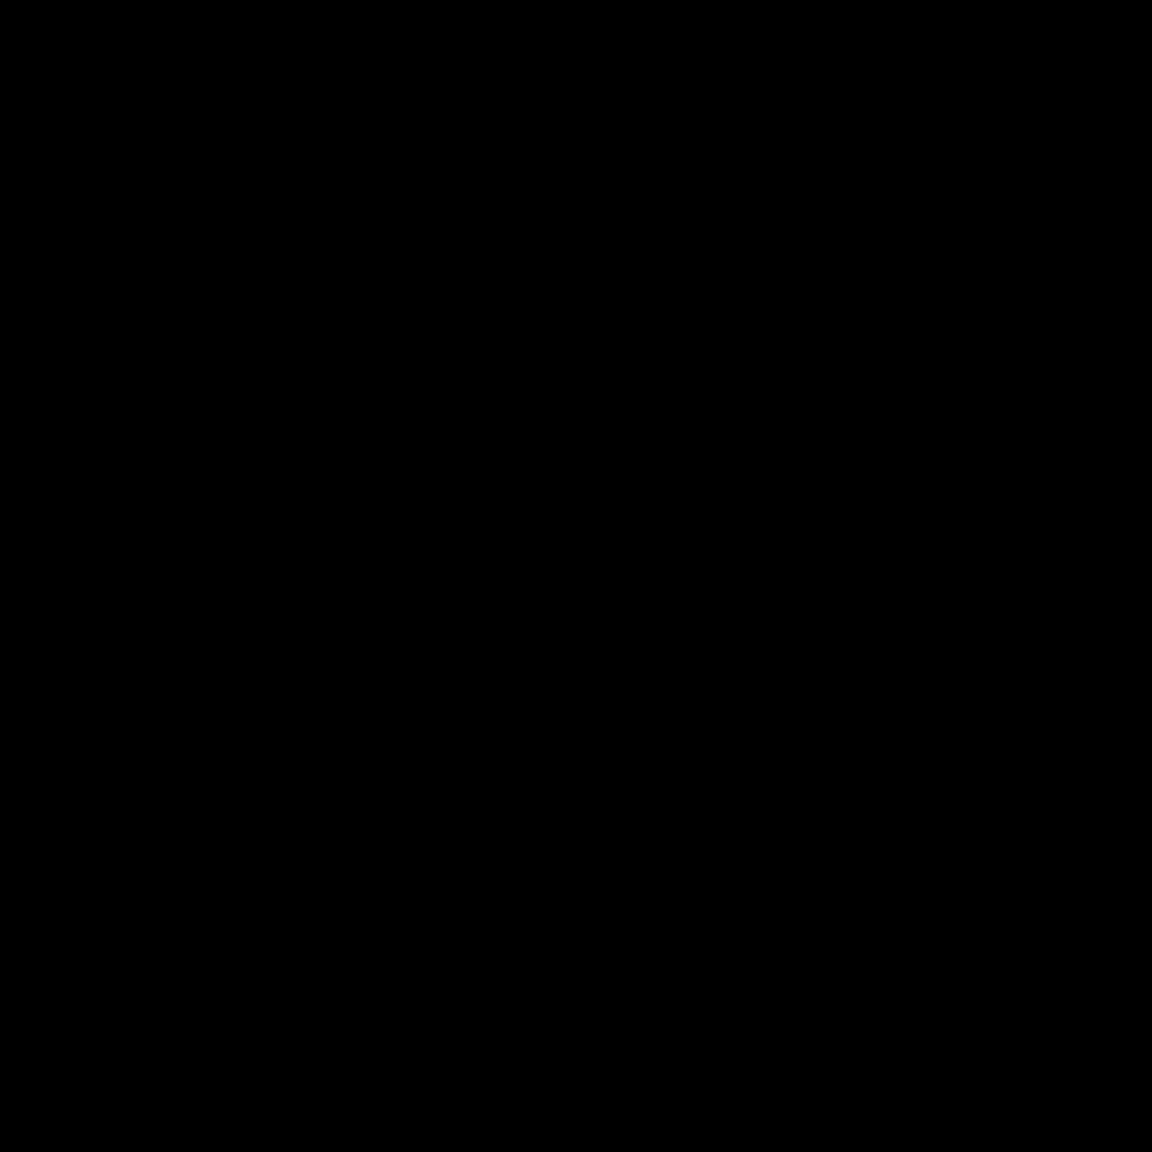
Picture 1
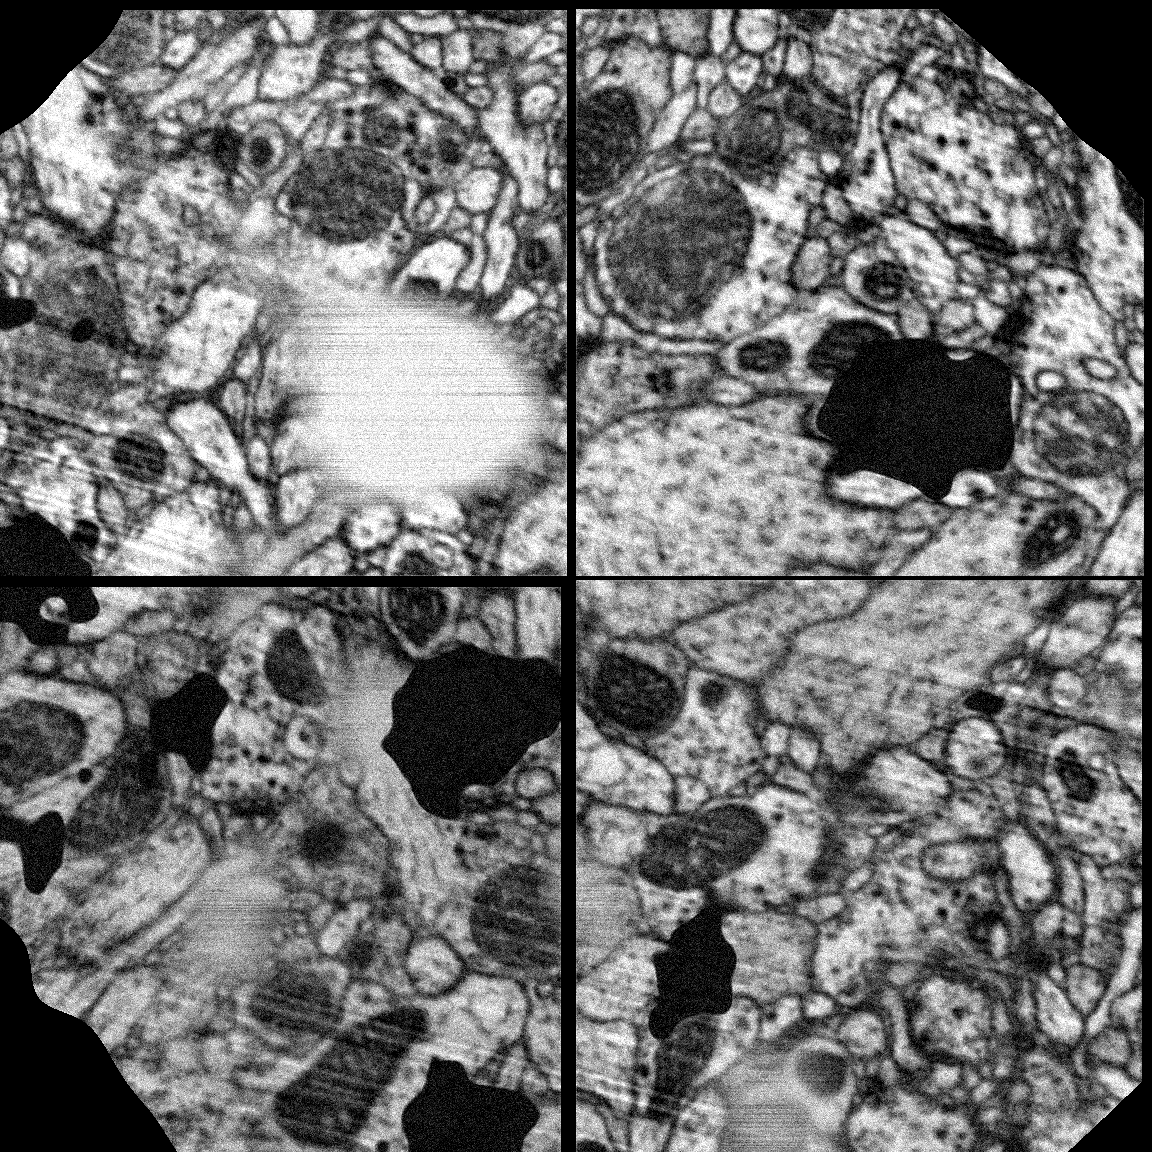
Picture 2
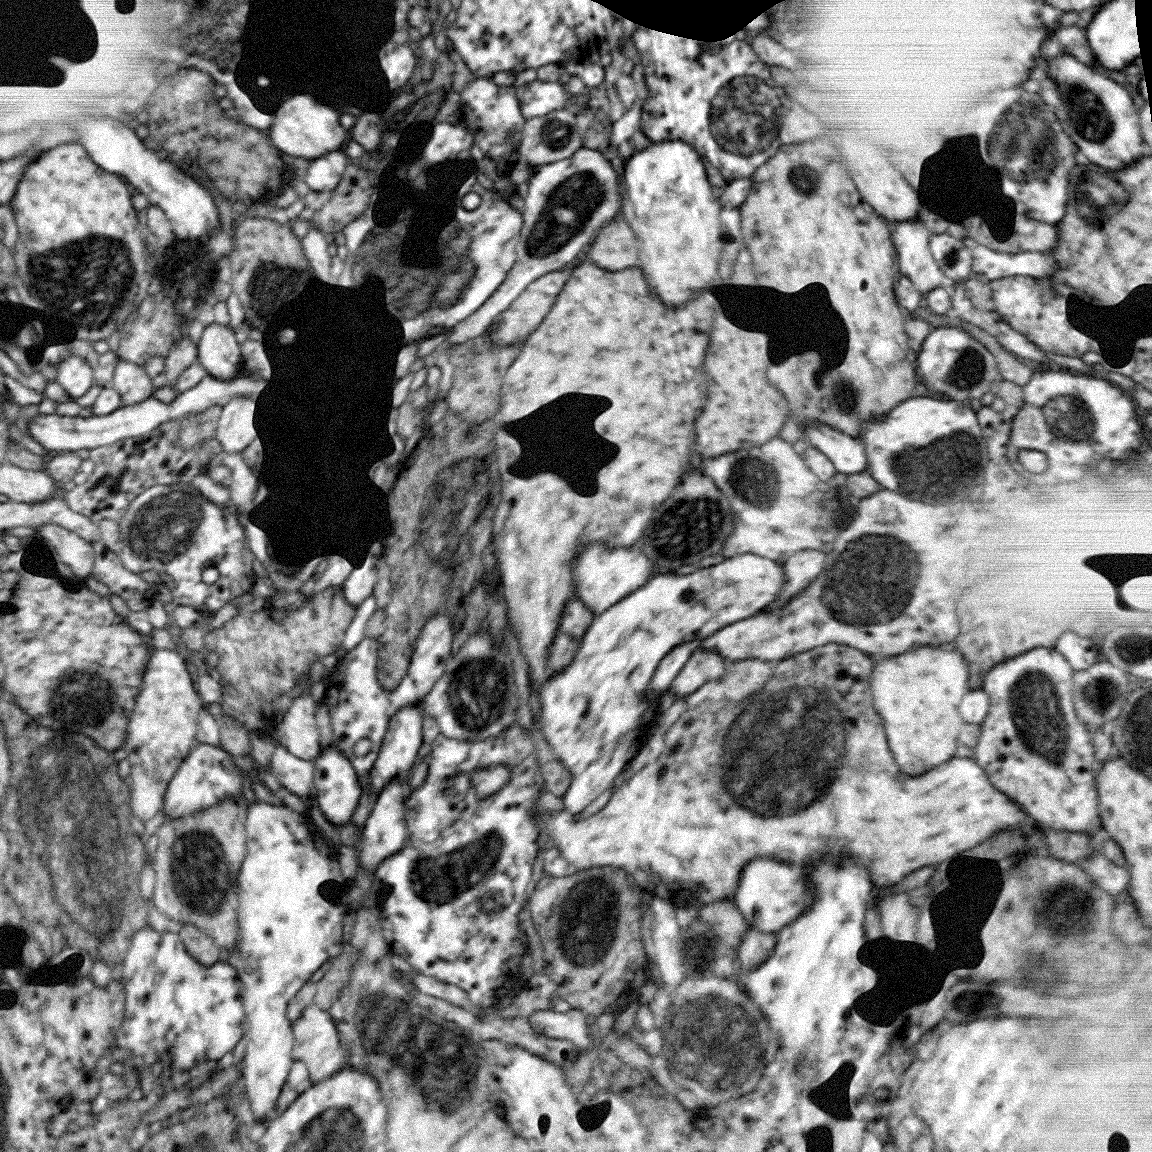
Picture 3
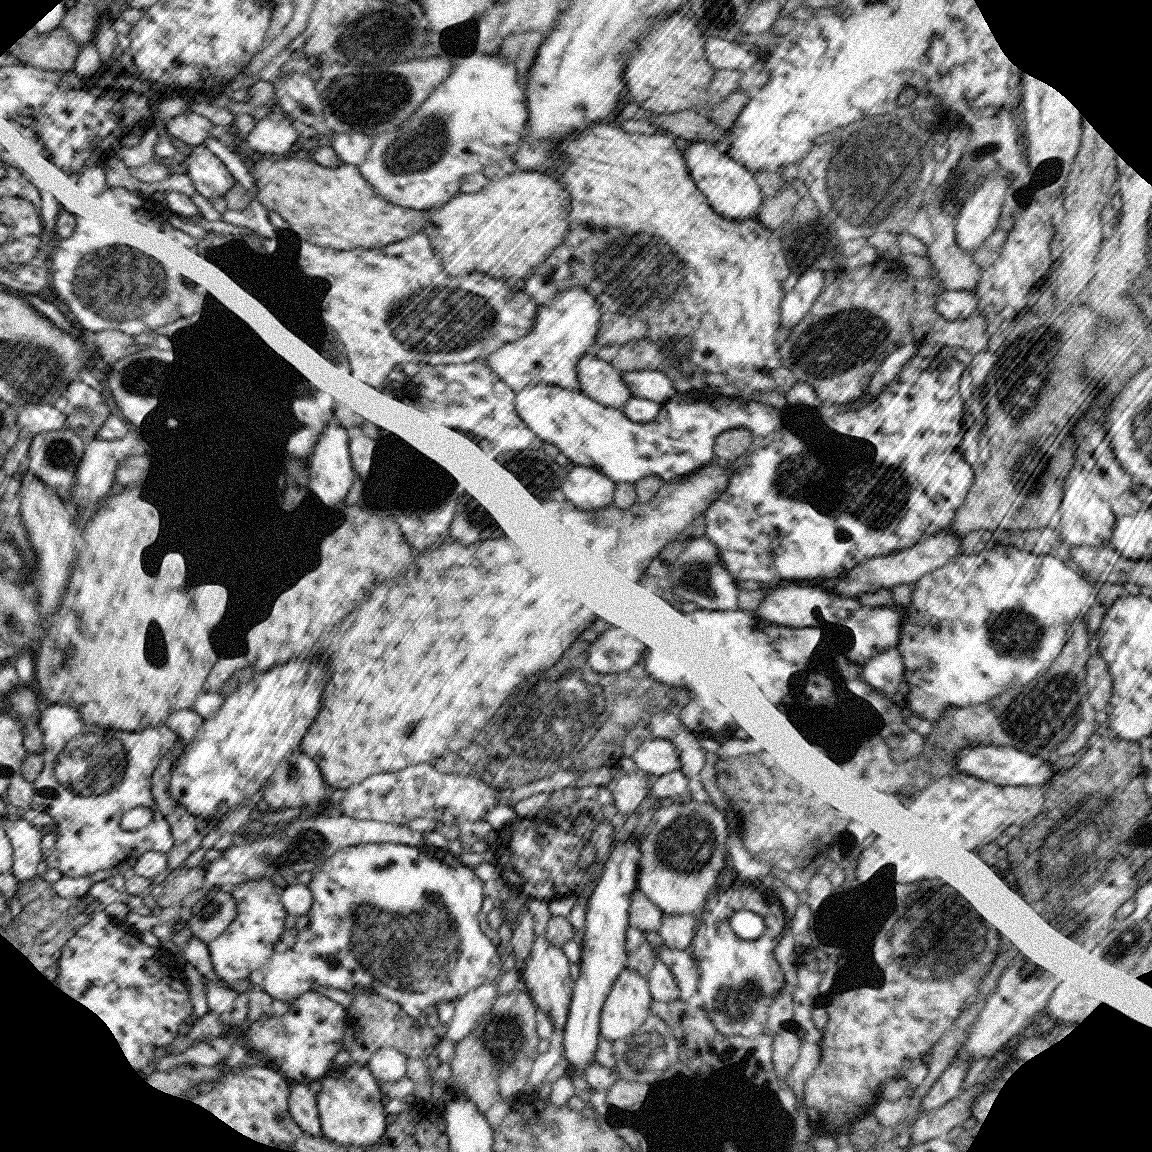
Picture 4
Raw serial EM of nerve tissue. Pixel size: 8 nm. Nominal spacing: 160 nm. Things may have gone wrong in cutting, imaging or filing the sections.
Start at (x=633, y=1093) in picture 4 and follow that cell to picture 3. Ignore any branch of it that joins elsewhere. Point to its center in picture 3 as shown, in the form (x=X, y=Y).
(x=182, y=355)

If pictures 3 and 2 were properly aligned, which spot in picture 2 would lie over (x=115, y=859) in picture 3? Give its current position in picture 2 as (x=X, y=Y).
(x=87, y=387)

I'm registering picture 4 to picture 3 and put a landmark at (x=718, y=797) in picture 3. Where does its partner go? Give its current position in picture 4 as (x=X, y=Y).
(x=704, y=295)

